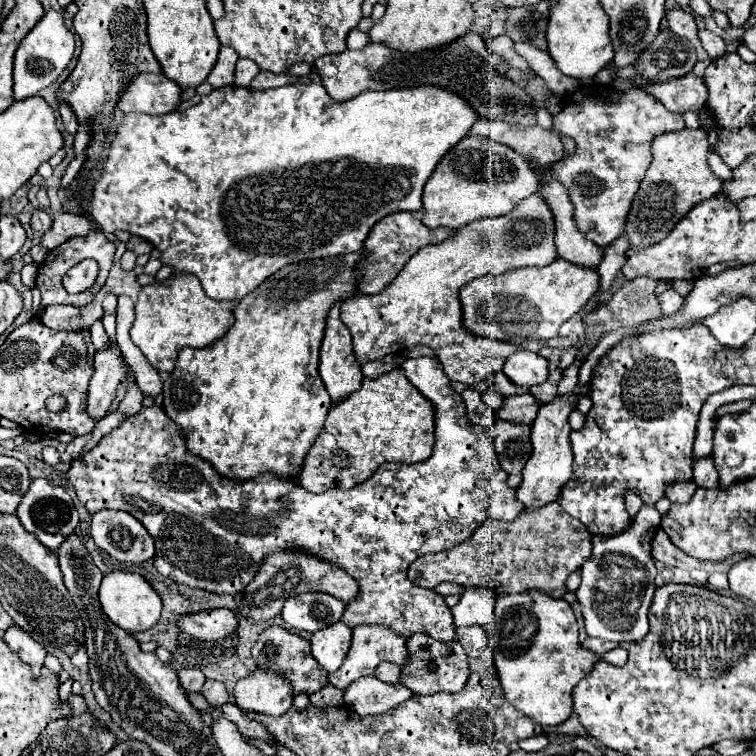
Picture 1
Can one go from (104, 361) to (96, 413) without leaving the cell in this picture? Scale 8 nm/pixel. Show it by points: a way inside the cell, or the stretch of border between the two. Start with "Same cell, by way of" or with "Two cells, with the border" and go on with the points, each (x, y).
Same cell, by way of (94, 411)

